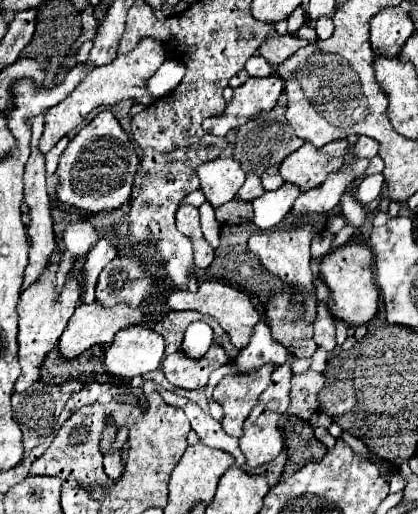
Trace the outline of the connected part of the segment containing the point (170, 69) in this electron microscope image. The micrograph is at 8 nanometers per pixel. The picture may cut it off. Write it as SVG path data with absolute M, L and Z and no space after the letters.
M176 59L164 61L160 69L148 79L148 91L152 93L154 99L166 97L180 85L184 73L186 73L186 65L182 61L176 61Z

